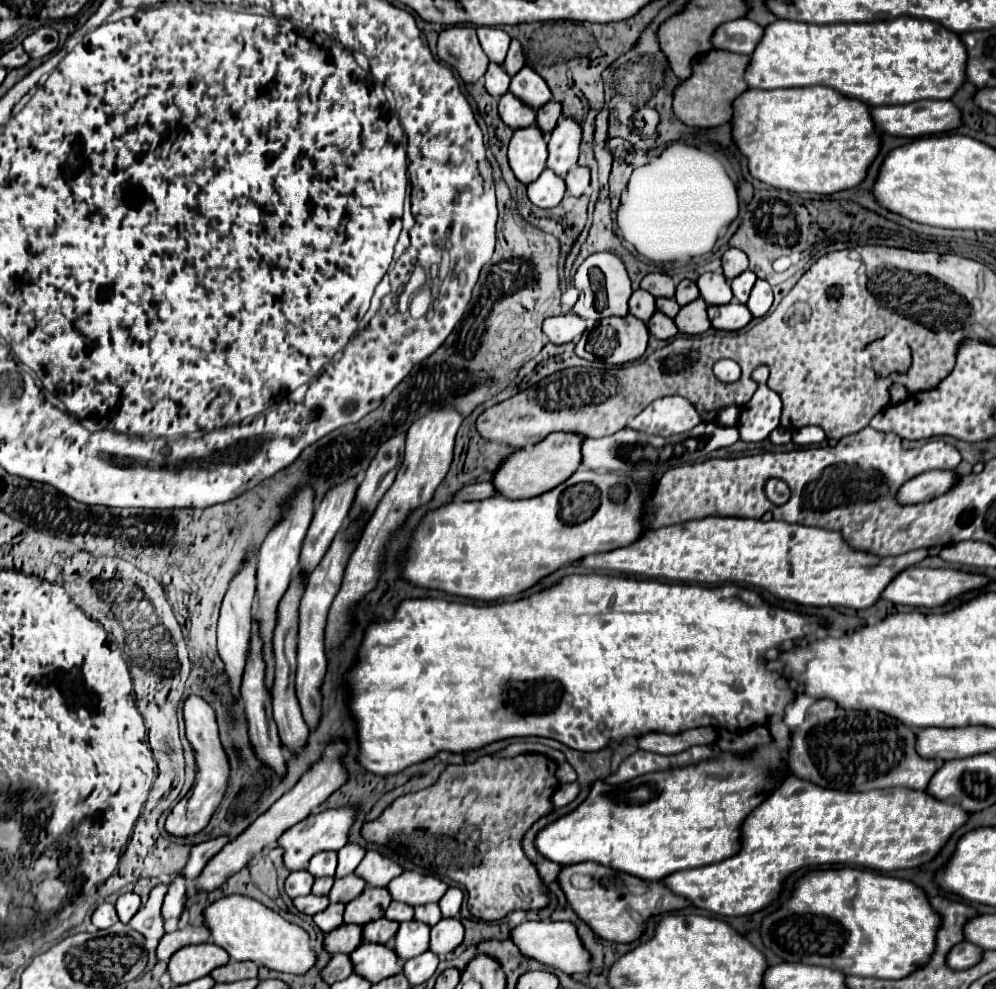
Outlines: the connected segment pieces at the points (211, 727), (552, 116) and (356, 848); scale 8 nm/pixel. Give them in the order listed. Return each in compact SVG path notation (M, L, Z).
M189 695L185 699L185 705L183 705L183 719L185 719L187 739L189 739L189 743L195 749L197 777L195 777L195 783L193 783L191 791L167 815L165 831L169 835L175 835L175 837L197 835L199 831L203 831L207 827L213 811L219 807L221 797L225 795L227 777L229 777L229 763L227 763L225 751L221 749L221 741L219 741L219 733L217 733L217 723L215 723L215 713L213 713L211 705L205 699L197 697L197 695Z
M549 101L541 109L537 109L537 125L541 127L543 133L549 133L553 131L559 115L561 115L561 105L557 101Z
M347 843L343 849L339 849L339 865L335 877L345 877L353 873L363 857L365 857L365 847L357 843Z

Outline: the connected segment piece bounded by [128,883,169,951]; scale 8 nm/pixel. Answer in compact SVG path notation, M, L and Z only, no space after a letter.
M161 883L157 885L147 903L140 907L139 911L134 915L128 925L141 933L144 937L144 946L147 951L155 951L159 940L163 937L163 917L161 908L163 899L167 895L169 883Z

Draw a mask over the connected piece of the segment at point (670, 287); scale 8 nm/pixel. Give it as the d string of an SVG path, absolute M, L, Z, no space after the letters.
M647 273L641 281L641 289L649 291L653 297L673 297L675 283L667 273Z

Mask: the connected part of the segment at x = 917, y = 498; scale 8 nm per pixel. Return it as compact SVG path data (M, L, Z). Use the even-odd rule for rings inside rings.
M949 469L925 471L925 473L913 477L911 481L907 481L901 487L899 501L905 503L905 505L931 501L933 497L939 497L941 493L947 493L957 481L959 481L957 471L949 471Z

